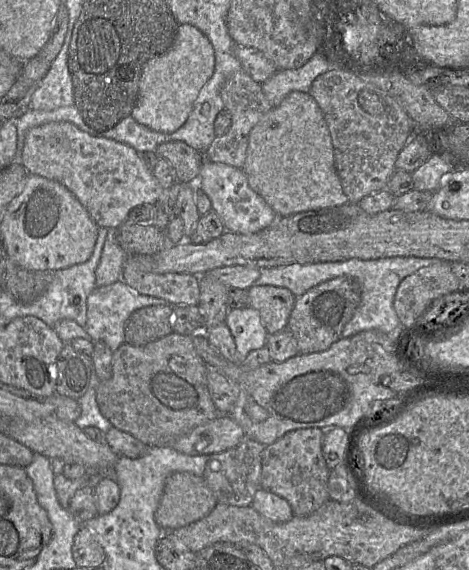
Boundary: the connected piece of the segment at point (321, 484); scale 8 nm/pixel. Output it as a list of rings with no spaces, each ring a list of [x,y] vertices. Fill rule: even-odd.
[[[297,429],[286,433],[262,452],[260,488],[288,501],[294,516],[308,516],[330,500],[328,479],[330,469],[322,453],[324,430]]]

